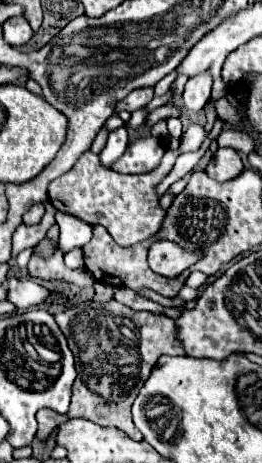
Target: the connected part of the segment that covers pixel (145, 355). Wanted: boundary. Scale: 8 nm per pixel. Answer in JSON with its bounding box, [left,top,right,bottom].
[37,301,185,441]

